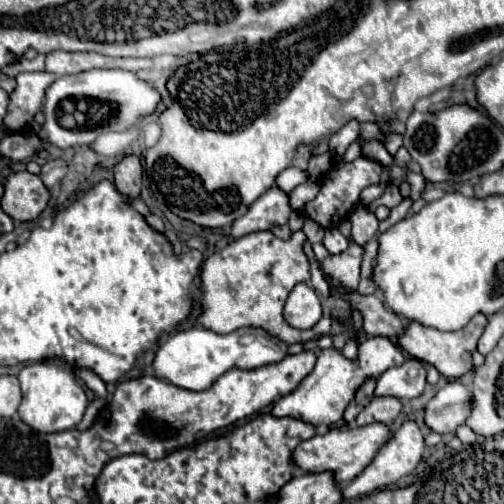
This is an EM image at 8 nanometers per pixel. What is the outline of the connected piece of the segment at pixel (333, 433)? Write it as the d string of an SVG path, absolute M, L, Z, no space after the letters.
M370 423L366 427L338 427L330 429L324 435L314 435L312 439L302 441L294 453L292 461L298 469L304 473L322 473L322 471L332 471L336 485L346 485L350 483L362 469L374 459L378 449L388 441L390 429L384 423Z

